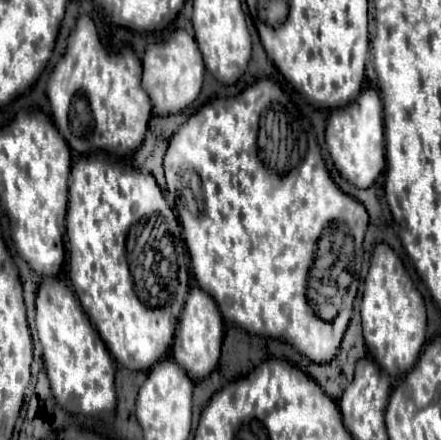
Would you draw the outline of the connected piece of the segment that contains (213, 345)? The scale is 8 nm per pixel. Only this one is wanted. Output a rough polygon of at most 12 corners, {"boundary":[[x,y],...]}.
{"boundary":[[199,287],[189,291],[173,359],[199,381],[217,367],[223,321]]}

